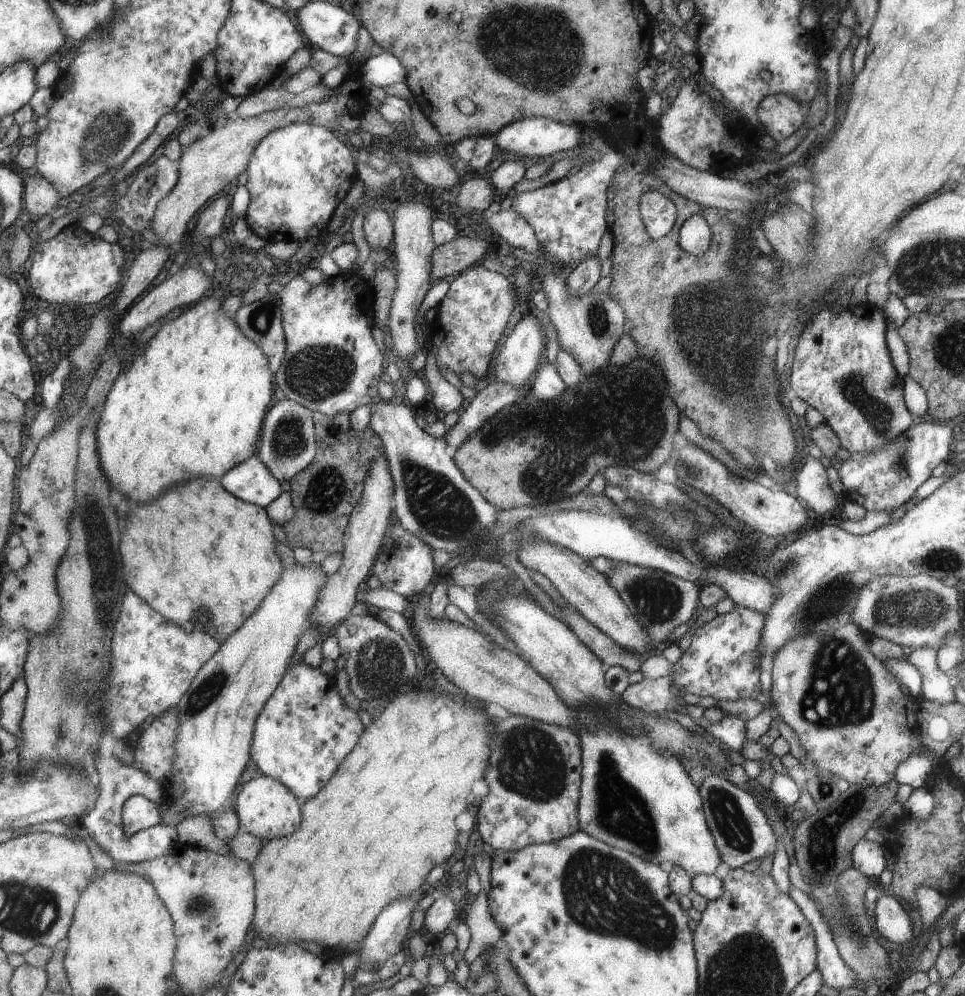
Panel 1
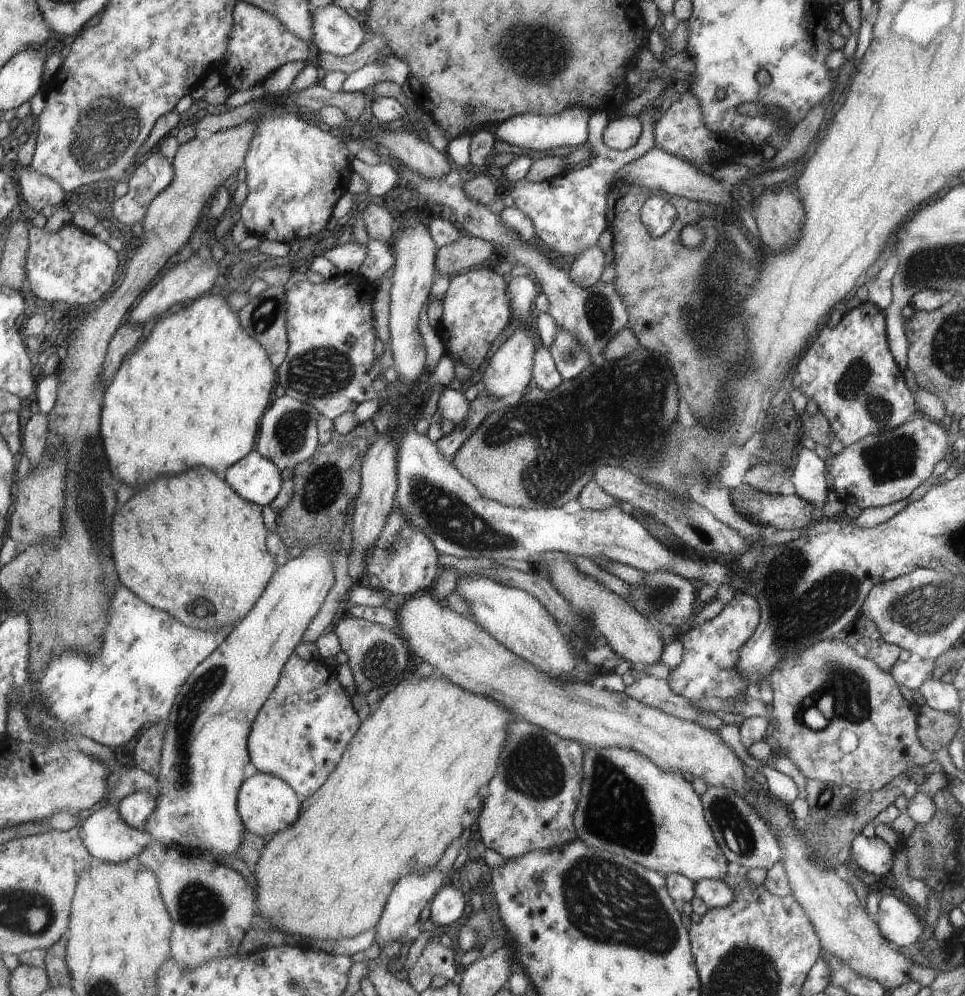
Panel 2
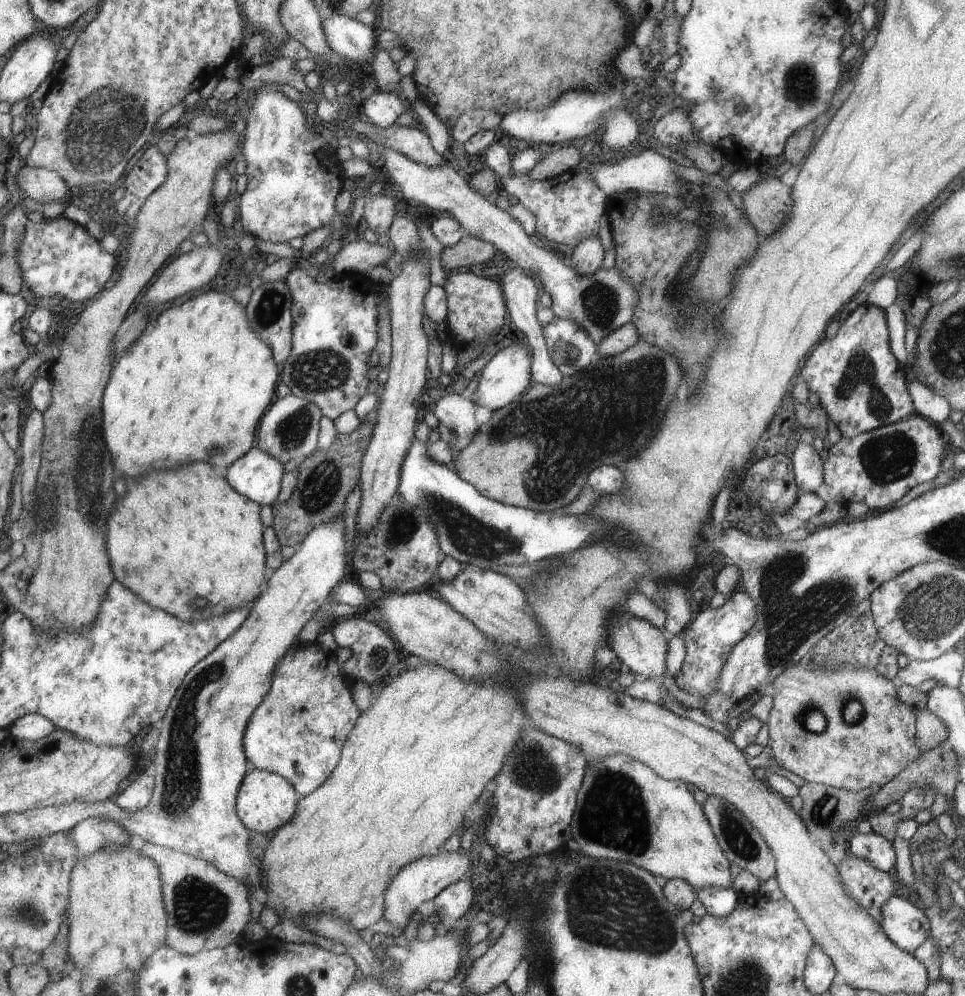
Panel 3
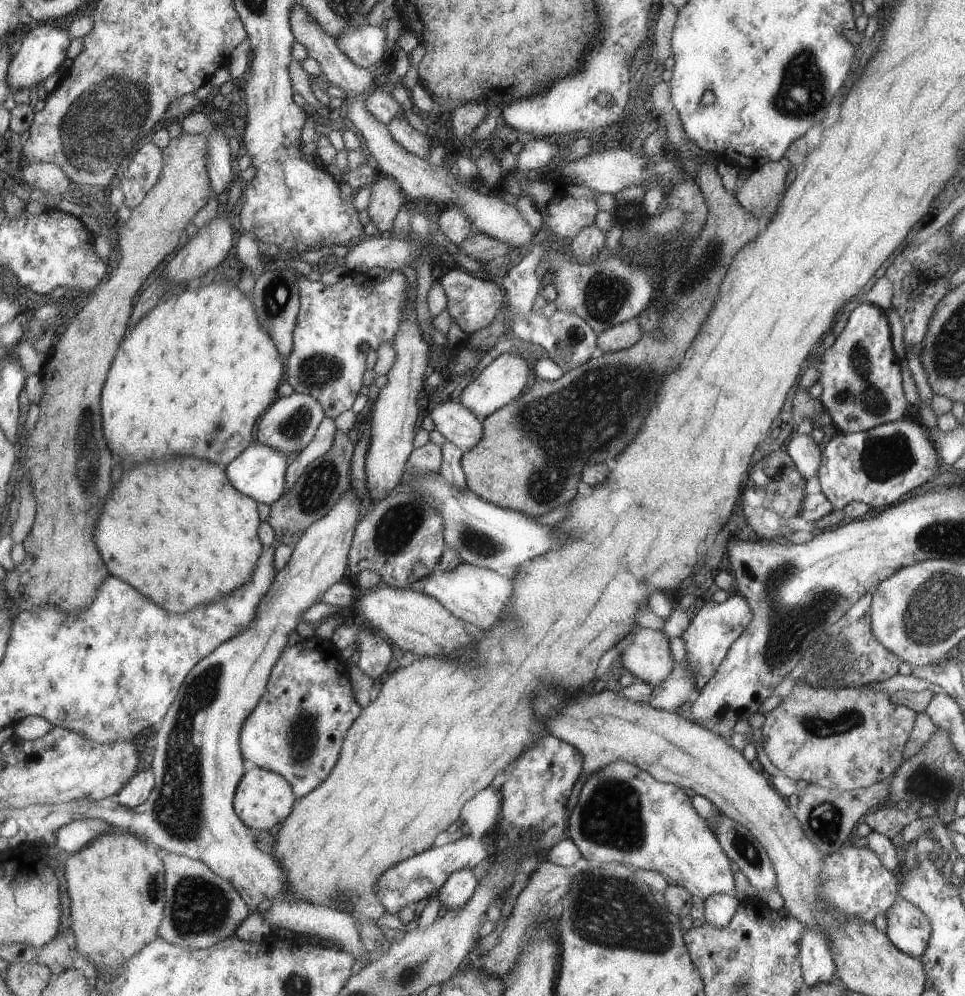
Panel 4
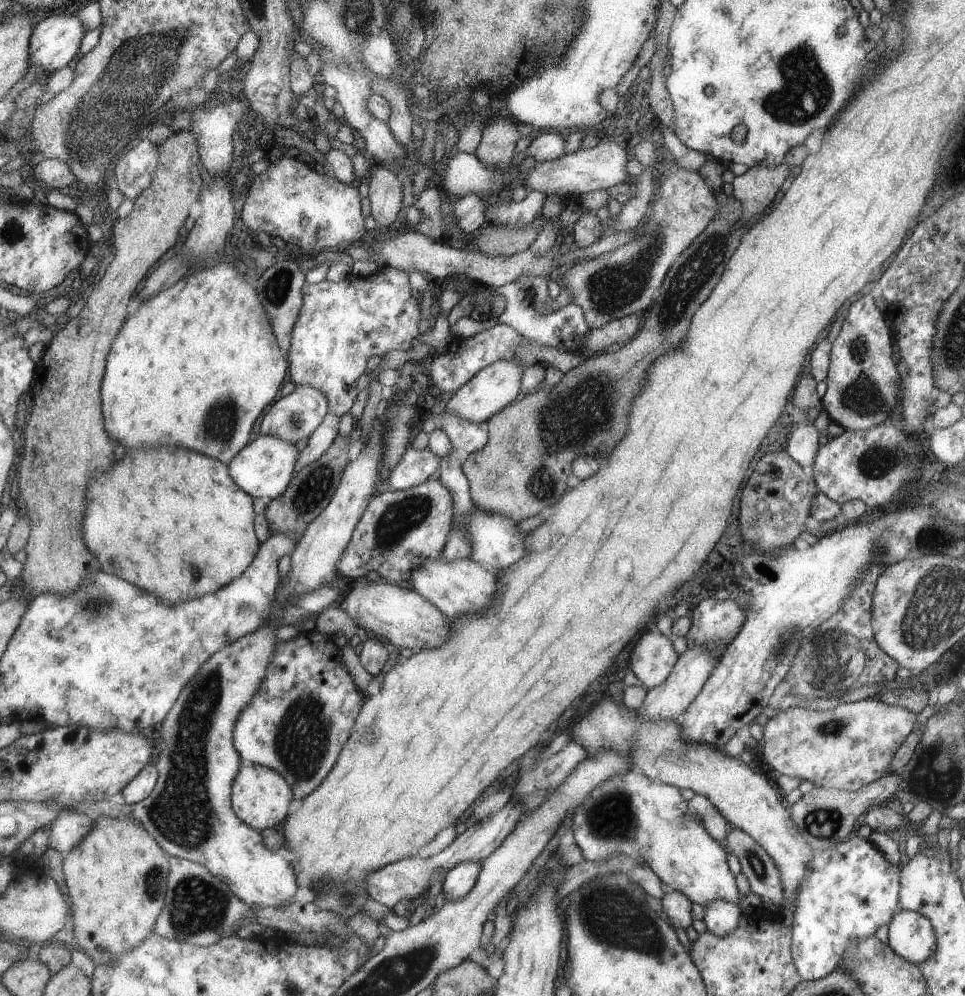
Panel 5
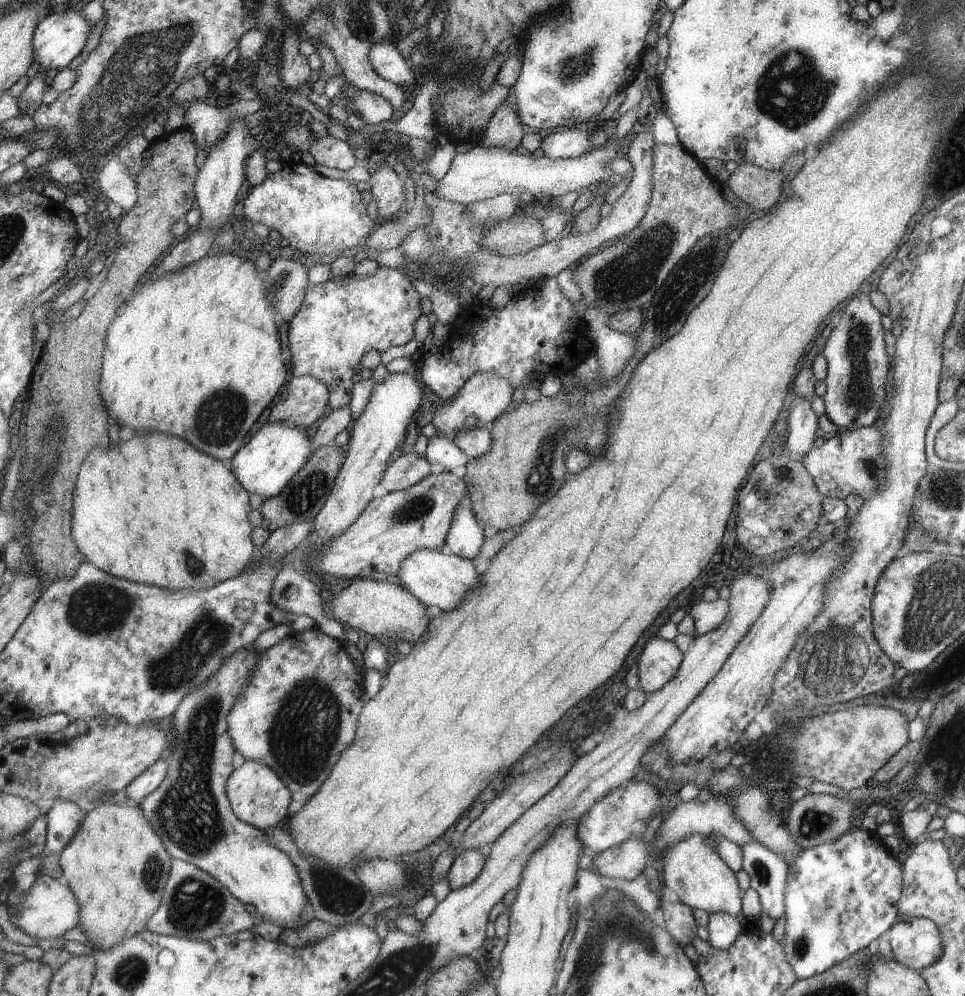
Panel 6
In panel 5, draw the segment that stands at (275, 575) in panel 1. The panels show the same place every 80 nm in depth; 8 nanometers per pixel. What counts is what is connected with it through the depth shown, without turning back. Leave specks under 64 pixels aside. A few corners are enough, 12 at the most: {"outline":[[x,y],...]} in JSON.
{"outline":[[157,446],[91,482],[102,570],[181,606],[256,560],[227,463]]}

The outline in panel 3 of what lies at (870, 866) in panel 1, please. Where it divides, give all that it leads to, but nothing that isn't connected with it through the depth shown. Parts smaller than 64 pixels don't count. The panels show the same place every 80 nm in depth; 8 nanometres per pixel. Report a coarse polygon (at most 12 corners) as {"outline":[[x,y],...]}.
{"outline":[[871,831],[853,832],[847,853],[878,871],[891,872],[888,840]]}

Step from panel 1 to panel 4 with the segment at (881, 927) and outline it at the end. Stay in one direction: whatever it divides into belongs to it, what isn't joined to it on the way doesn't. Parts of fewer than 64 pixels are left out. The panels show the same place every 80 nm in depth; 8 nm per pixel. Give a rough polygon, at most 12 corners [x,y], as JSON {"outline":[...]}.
{"outline":[[901,899],[883,930],[897,950],[919,958],[930,922]]}

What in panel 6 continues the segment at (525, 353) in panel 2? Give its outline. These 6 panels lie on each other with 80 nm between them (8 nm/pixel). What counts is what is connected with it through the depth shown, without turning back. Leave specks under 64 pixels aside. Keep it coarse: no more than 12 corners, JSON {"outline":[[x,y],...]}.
{"outline":[[475,373],[437,408],[432,423],[451,438],[511,407],[514,388]]}

